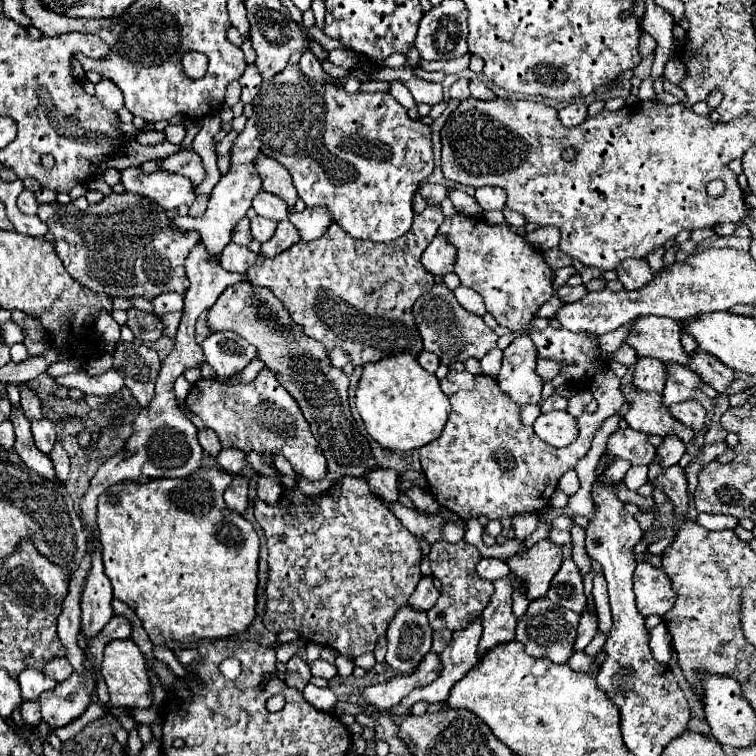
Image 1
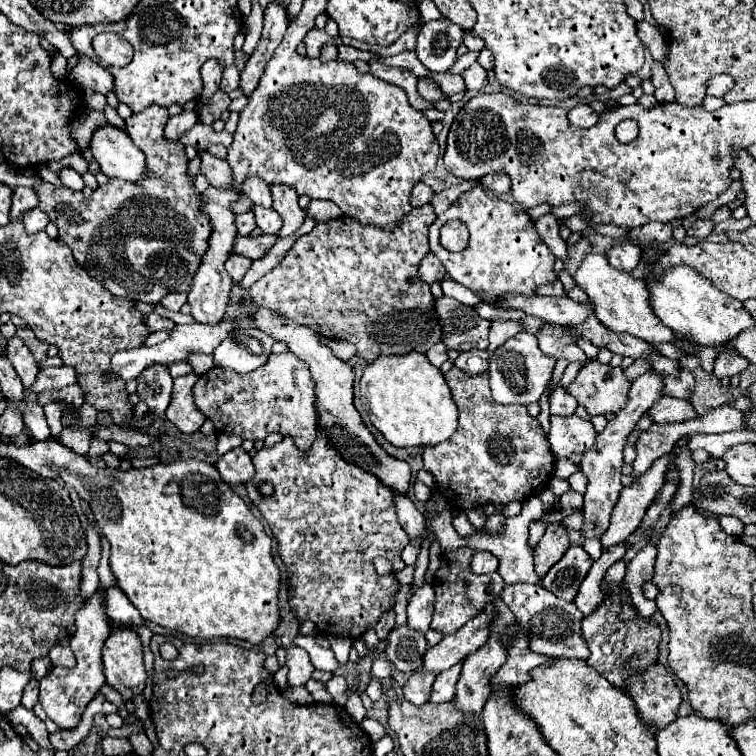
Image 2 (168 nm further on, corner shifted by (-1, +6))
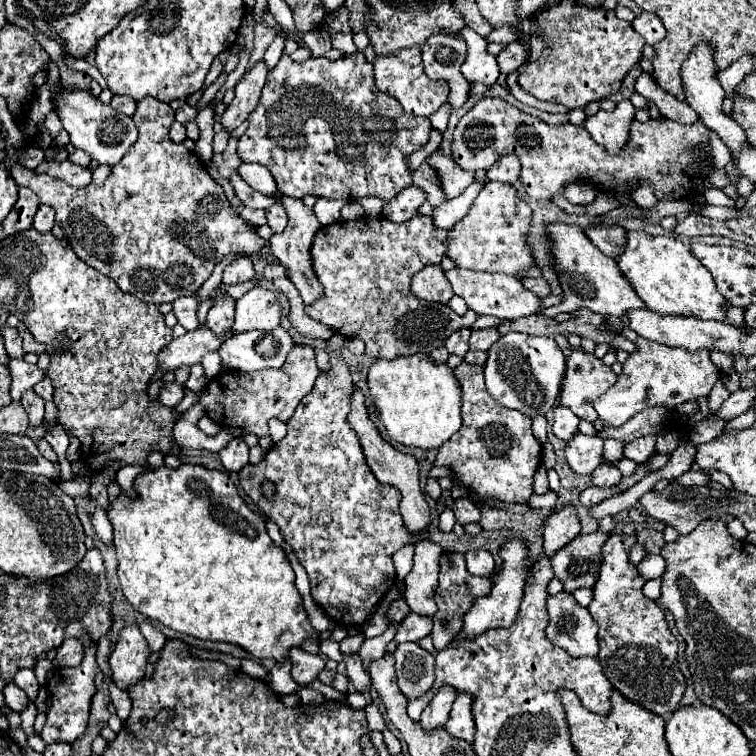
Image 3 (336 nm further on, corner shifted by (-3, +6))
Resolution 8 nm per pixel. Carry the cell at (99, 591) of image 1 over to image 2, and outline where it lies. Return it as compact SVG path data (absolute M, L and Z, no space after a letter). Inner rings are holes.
M97 591L93 593L87 603L83 605L83 609L79 609L75 613L75 635L71 637L71 651L77 659L77 665L73 669L63 669L63 667L53 667L51 673L45 677L45 681L41 681L41 691L39 691L39 703L43 705L47 717L59 727L59 729L73 729L87 703L99 693L99 689L105 683L105 675L103 675L103 663L101 663L101 649L105 639L111 633L109 621L107 621L107 613L105 613L105 599L107 593L105 591Z

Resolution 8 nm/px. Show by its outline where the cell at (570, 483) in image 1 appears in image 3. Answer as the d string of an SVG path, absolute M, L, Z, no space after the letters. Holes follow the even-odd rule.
M603 463L603 465L599 465L599 467L593 471L591 479L593 479L593 483L595 483L597 487L613 487L613 485L617 485L617 483L623 479L623 475L621 475L621 471L619 471L615 465Z

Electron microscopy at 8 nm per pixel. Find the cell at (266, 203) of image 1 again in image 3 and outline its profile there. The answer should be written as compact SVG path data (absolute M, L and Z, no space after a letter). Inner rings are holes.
M241 163L237 173L257 191L261 193L269 193L269 195L275 195L277 191L277 185L269 173L269 169L265 169L263 165L255 165L255 163Z

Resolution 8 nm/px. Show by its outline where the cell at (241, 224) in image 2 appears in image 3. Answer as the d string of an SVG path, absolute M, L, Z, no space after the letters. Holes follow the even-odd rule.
M241 207L239 209L239 215L243 217L243 219L247 219L247 221L251 221L253 225L265 225L267 223L267 219L265 219L265 211L261 211L261 209L249 209L249 207Z

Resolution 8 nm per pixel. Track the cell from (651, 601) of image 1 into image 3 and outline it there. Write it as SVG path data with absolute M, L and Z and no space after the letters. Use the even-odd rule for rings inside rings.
M656 578L647 581L642 591L647 598L656 601L661 595L661 579Z

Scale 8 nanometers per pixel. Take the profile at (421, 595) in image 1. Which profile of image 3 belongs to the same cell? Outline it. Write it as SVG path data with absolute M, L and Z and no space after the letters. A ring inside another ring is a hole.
M409 613L401 623L399 623L399 629L395 633L395 641L397 643L405 643L405 641L419 641L423 639L425 635L431 633L431 625L433 619L427 619L427 617L421 617L417 613Z

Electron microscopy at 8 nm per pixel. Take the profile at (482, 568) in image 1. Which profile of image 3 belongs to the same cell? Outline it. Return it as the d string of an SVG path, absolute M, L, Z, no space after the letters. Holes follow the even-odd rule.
M475 549L475 551L467 551L465 553L465 561L467 561L467 571L471 575L479 575L479 577L489 577L495 571L495 563L489 551L485 549Z

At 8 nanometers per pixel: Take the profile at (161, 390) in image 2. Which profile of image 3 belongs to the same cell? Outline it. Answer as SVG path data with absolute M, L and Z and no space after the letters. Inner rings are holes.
M165 383L159 393L159 401L165 407L177 407L183 397L185 397L185 387L179 383Z

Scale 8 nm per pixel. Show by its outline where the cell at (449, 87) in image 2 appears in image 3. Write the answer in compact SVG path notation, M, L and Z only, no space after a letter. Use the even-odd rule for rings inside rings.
M419 47L397 49L397 51L387 53L387 55L377 55L373 59L373 67L375 67L375 85L377 85L377 89L383 91L383 93L389 93L391 97L395 97L401 103L403 111L409 113L409 115L429 117L431 113L435 113L435 109L439 109L447 101L449 87L445 83L433 81L425 75Z

